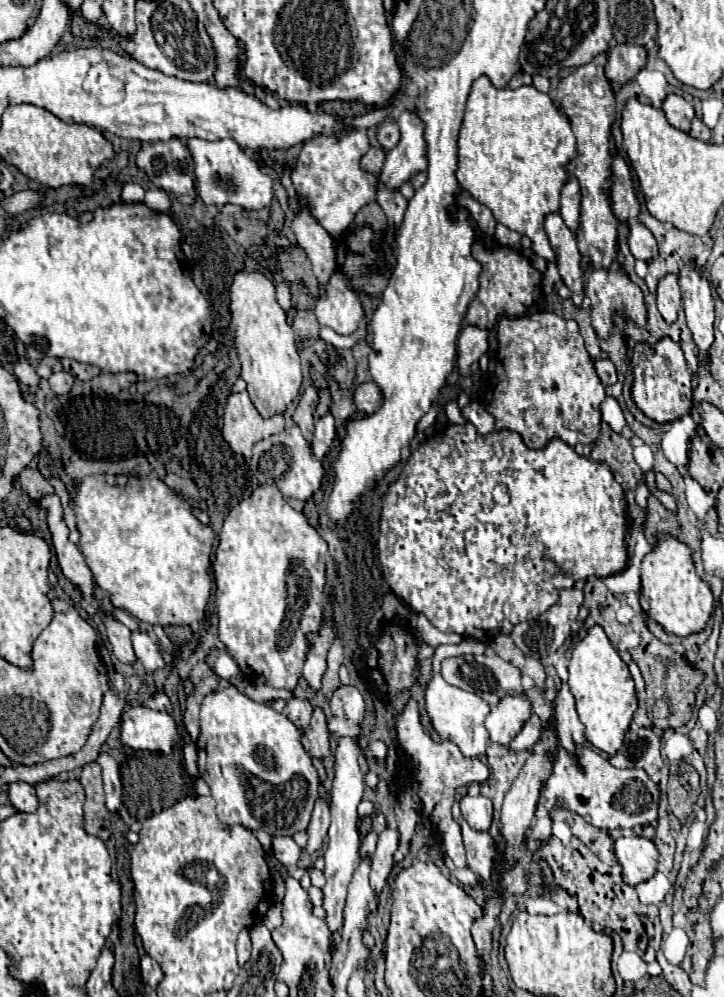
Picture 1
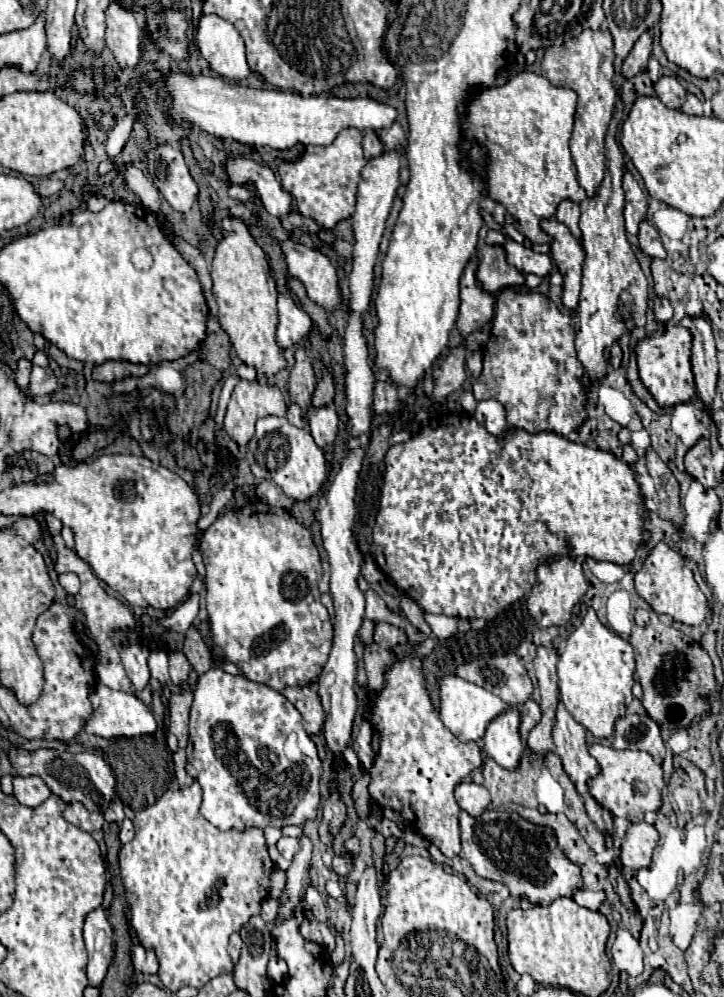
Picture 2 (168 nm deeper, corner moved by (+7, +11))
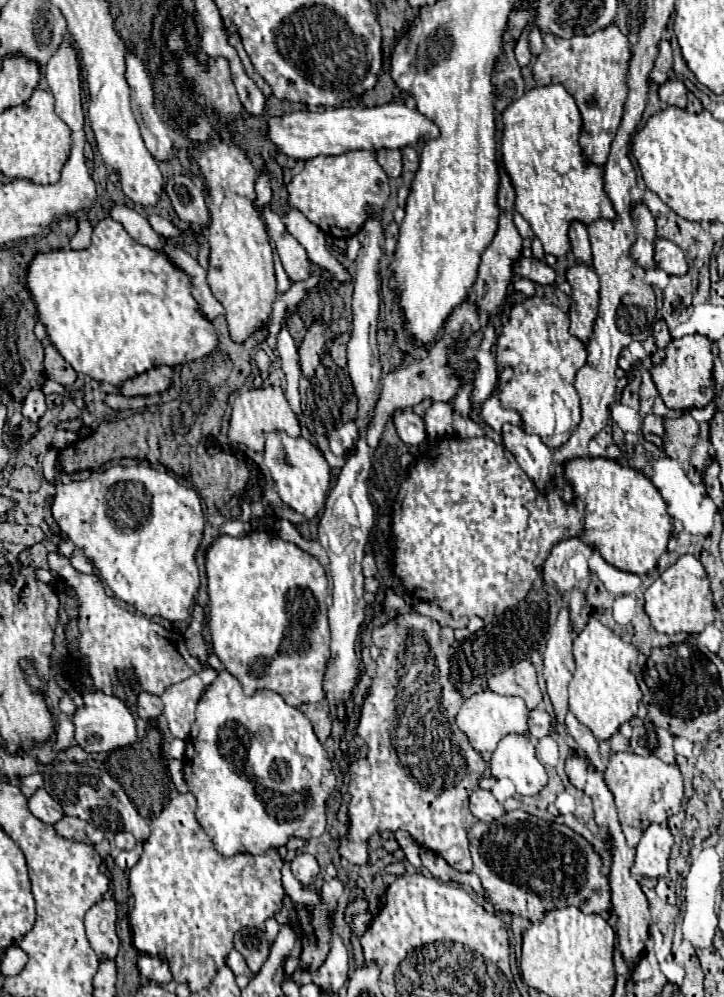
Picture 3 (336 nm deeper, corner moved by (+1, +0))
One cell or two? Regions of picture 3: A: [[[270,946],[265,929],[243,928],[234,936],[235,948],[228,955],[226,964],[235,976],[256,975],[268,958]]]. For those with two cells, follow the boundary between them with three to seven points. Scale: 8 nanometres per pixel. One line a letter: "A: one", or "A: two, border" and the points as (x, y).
A: two, border (235, 946), (235, 949), (245, 960), (251, 974)

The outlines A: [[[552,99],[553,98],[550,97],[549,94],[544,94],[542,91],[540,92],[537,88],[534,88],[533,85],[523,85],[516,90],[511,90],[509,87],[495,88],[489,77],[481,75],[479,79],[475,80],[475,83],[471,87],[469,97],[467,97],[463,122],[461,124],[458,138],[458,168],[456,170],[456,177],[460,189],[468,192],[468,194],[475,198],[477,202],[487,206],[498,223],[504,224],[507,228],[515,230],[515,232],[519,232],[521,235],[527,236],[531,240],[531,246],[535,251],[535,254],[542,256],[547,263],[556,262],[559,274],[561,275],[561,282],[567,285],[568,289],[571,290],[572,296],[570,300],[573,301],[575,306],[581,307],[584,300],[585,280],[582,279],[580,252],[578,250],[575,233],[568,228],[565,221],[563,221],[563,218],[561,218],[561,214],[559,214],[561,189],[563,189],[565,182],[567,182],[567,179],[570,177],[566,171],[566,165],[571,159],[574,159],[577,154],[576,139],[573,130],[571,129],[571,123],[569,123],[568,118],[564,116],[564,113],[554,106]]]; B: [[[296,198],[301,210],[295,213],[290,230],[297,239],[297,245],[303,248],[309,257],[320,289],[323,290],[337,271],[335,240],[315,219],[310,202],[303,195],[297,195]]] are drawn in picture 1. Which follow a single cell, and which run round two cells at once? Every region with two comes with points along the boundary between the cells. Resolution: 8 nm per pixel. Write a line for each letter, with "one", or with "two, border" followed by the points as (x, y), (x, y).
A: two, border (558, 211), (551, 211), (543, 219), (544, 230), (556, 261)
B: one

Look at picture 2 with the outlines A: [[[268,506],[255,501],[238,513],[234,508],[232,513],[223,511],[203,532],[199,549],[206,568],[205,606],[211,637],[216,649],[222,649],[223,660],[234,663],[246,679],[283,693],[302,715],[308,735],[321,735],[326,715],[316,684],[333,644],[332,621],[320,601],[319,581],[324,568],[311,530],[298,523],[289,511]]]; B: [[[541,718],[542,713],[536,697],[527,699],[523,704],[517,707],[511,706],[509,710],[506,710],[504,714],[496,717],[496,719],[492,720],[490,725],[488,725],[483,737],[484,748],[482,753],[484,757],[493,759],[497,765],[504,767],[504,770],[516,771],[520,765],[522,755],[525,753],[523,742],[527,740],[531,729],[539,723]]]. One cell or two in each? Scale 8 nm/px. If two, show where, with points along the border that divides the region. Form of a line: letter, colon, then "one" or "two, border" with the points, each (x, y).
A: two, border (315, 687), (308, 685), (285, 686), (280, 691)
B: two, border (516, 707), (520, 719), (518, 729), (520, 736), (524, 740)

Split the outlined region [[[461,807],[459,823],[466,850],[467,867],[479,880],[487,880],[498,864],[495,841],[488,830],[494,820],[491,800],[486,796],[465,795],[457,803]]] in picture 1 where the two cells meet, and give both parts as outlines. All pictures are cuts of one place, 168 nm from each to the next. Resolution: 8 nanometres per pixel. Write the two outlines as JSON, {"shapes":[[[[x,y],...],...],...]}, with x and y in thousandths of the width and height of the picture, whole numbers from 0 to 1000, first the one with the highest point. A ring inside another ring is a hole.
{"shapes":[[[[664,796],[660,798],[642,797],[631,808],[637,809],[634,820],[642,821],[649,830],[664,835],[675,832],[678,824],[682,822],[681,807],[675,800]]],[[[634,820],[631,825],[637,829],[638,844],[644,853],[644,871],[656,876],[662,883],[673,883],[688,867],[682,841],[674,834],[653,832],[642,821]]]]}

